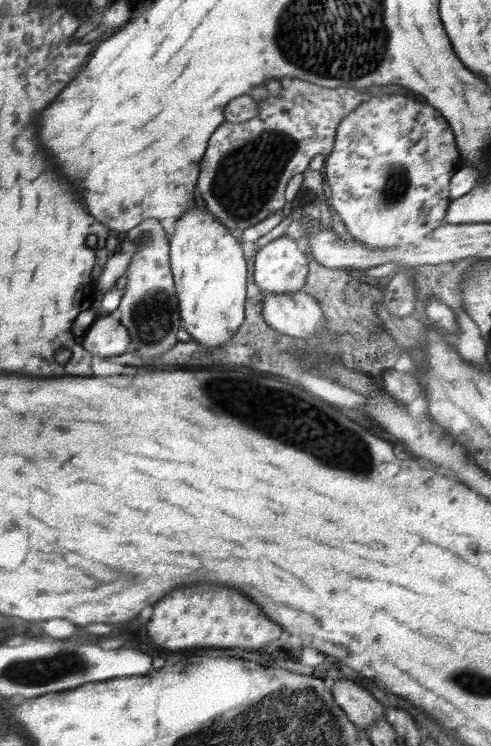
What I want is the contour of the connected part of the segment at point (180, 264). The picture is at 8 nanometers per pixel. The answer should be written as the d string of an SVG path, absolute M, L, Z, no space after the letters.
M198 205L182 213L169 240L169 262L179 300L181 324L194 344L219 346L230 340L245 317L247 262L237 233Z

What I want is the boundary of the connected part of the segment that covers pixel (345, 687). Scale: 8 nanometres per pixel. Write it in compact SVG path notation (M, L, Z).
M342 678L336 679L332 686L335 703L344 710L348 719L358 727L358 730L370 730L370 725L386 716L385 707L368 692L354 682Z

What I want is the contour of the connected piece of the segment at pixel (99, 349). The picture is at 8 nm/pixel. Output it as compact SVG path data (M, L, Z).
M109 314L98 317L85 333L83 348L98 356L118 356L130 346L130 333L120 320Z

